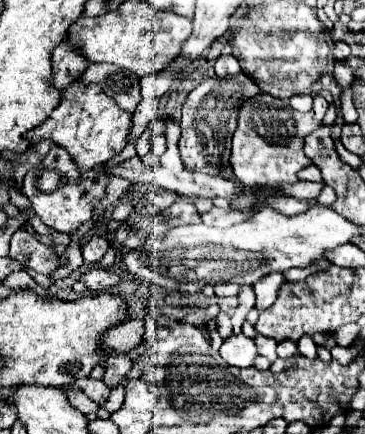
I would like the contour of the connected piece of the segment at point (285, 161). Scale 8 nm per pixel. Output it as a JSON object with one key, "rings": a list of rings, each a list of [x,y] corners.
{"rings":[[[260,93],[248,99],[238,117],[238,129],[232,137],[232,169],[238,181],[244,185],[268,185],[280,187],[284,183],[296,183],[298,171],[310,165],[310,159],[302,151],[302,143],[310,131],[322,125],[328,111],[328,101],[322,95],[314,97],[314,107],[310,113],[298,113],[290,107],[282,107],[282,101]]]}

